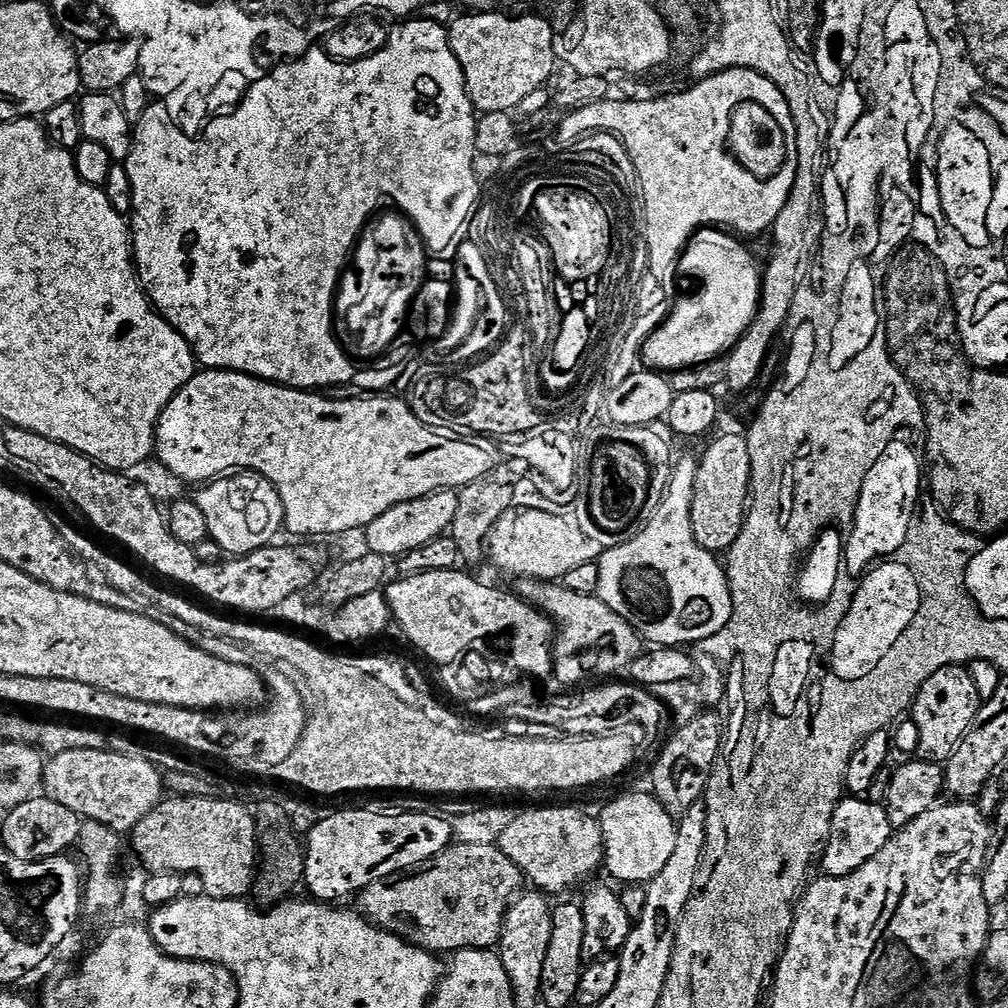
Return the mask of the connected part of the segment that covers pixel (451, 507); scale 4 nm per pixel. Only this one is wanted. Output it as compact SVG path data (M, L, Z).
M439 488L420 498L408 502L398 502L398 506L390 506L386 514L378 514L374 522L363 529L362 536L368 545L367 551L387 558L405 556L410 550L421 548L437 537L445 535L454 522L454 514L458 514L460 493L455 488Z

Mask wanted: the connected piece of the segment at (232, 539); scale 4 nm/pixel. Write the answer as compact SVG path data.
M244 470L227 478L217 478L205 483L197 492L200 493L195 494L194 501L206 518L208 535L229 557L249 556L254 550L269 547L280 528L282 532L285 527L284 507L278 490L256 472Z

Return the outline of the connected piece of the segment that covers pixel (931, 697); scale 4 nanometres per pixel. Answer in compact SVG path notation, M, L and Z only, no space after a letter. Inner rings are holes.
M964 666L942 668L937 673L930 674L930 678L926 679L925 684L918 690L911 705L910 717L912 716L913 722L916 723L921 757L933 762L947 761L970 730L976 712L980 709L982 695L980 696L980 688L968 670Z

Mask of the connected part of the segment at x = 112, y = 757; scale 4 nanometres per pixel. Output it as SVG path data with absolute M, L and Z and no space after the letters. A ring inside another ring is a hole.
M86 748L57 752L45 763L43 791L49 800L67 806L87 821L129 833L164 796L161 769L136 755Z

